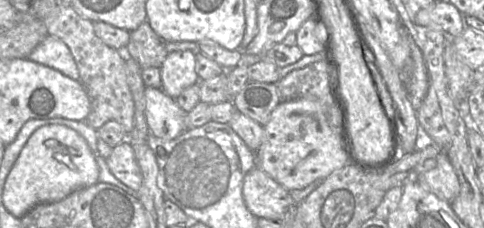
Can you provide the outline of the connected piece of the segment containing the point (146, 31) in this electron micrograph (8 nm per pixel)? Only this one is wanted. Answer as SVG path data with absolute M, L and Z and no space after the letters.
M145 21L130 32L129 42L123 53L134 59L142 69L160 68L168 53L165 43Z

